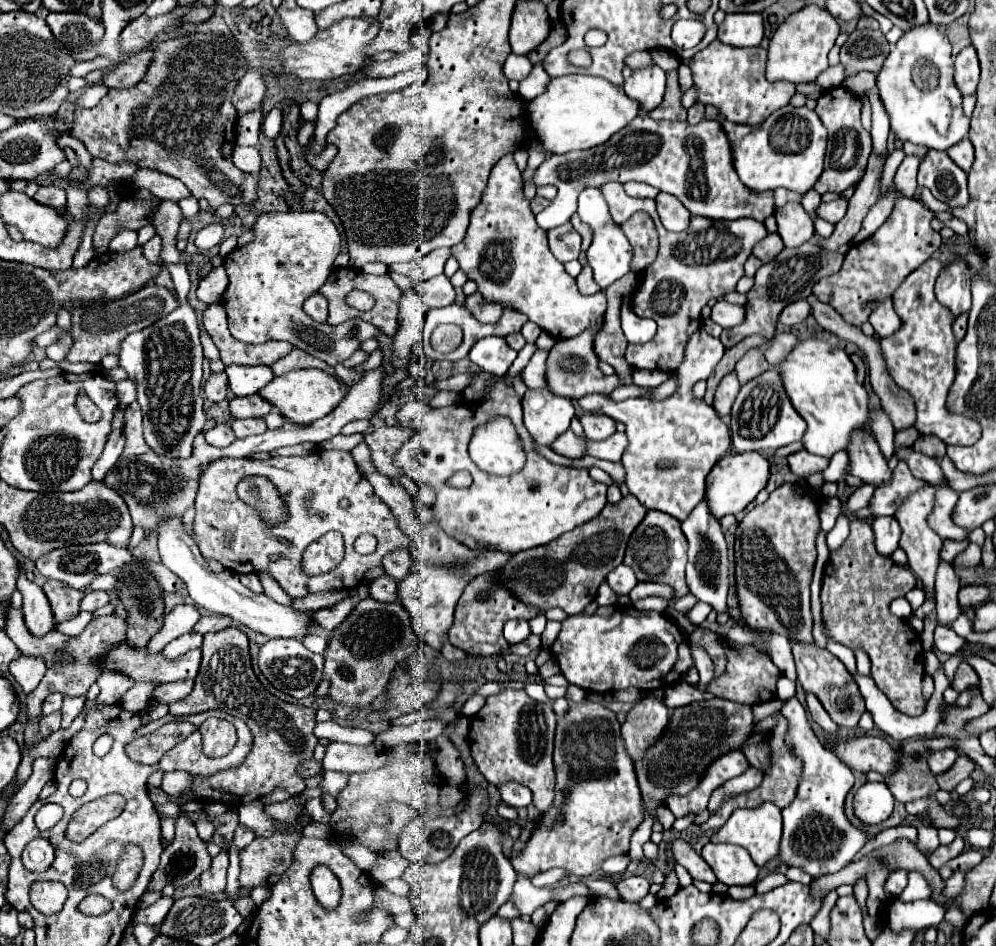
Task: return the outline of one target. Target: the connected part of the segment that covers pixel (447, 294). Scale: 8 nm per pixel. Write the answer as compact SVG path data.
M437 275L429 281L415 285L415 291L421 295L423 303L429 309L445 307L445 305L451 305L455 301L455 289L453 289L449 277L445 277L445 275Z

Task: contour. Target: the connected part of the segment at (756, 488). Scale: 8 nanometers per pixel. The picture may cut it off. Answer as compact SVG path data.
M733 453L725 455L709 473L707 481L707 495L709 497L709 509L713 509L713 515L721 519L729 513L743 511L767 485L771 477L771 463L761 453Z

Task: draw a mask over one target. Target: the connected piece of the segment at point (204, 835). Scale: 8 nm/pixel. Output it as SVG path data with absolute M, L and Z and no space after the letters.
M202 818L195 823L195 826L199 837L201 837L205 843L208 843L214 833L214 826L211 821L206 818Z

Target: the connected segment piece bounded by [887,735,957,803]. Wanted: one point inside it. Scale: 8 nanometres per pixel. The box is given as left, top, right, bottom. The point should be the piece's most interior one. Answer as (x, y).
(913, 781)

